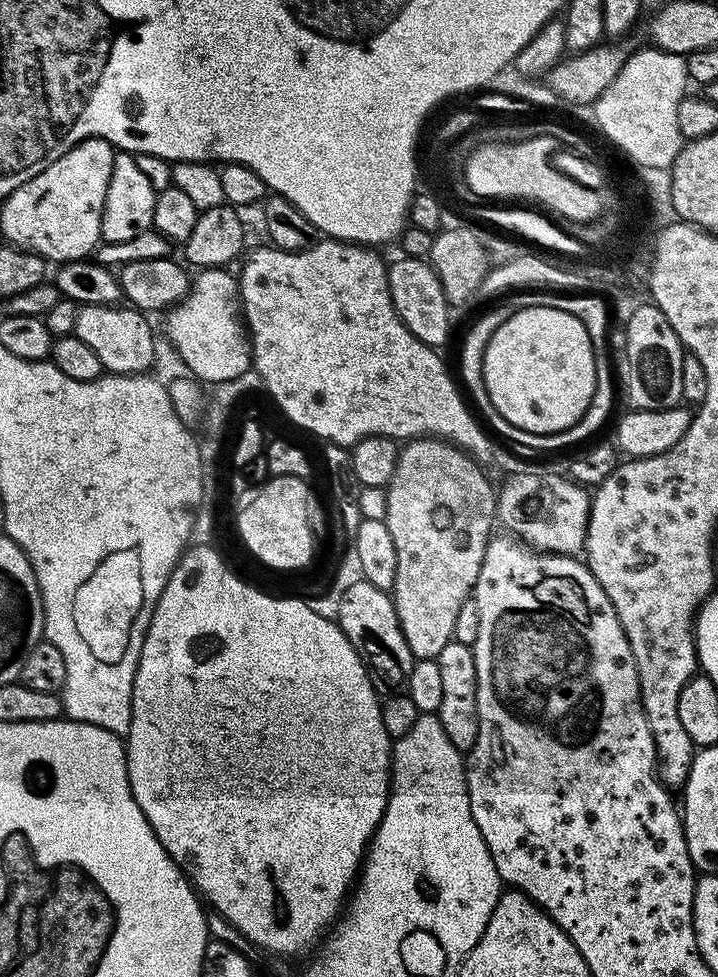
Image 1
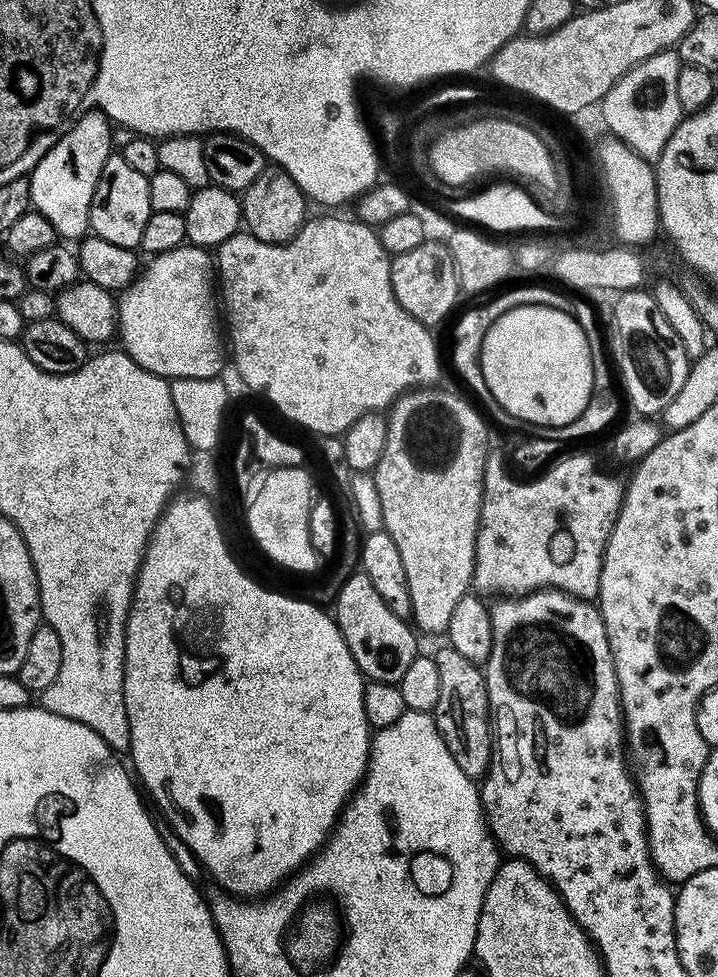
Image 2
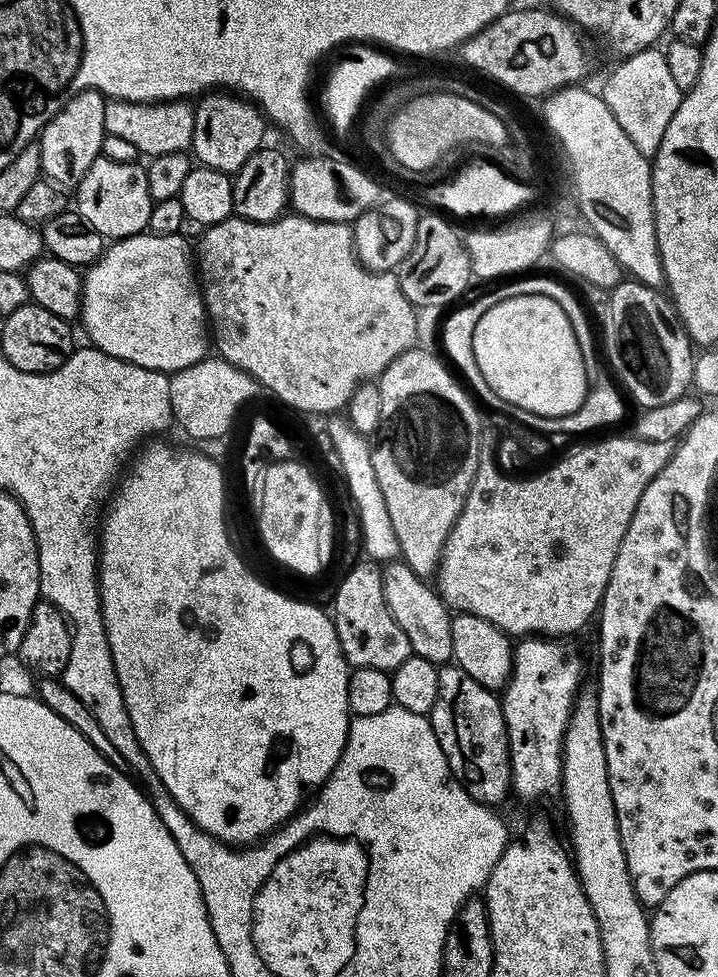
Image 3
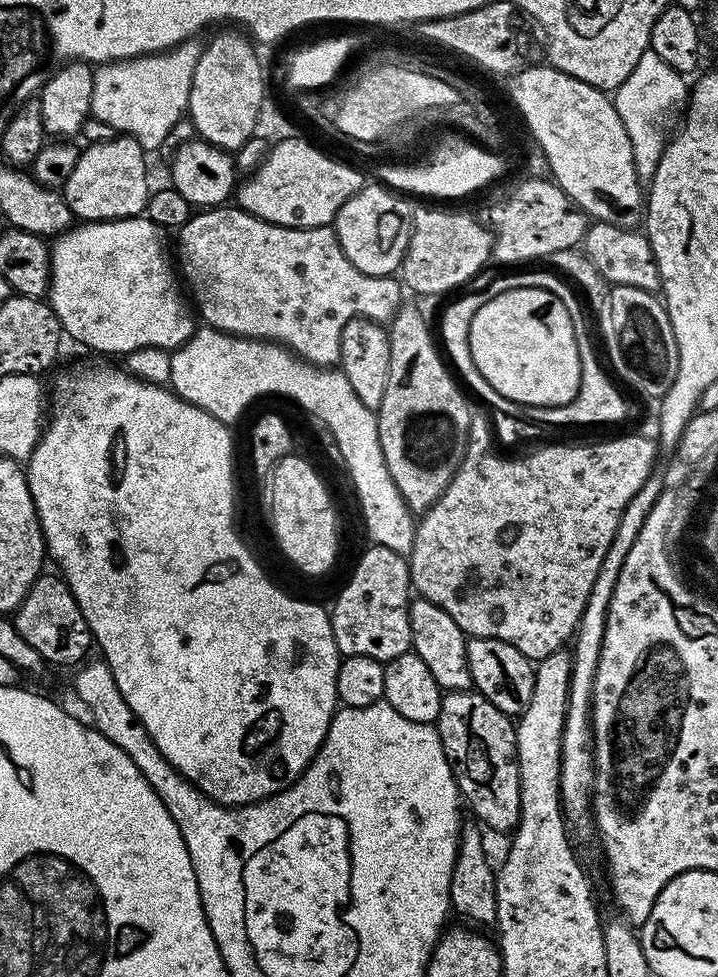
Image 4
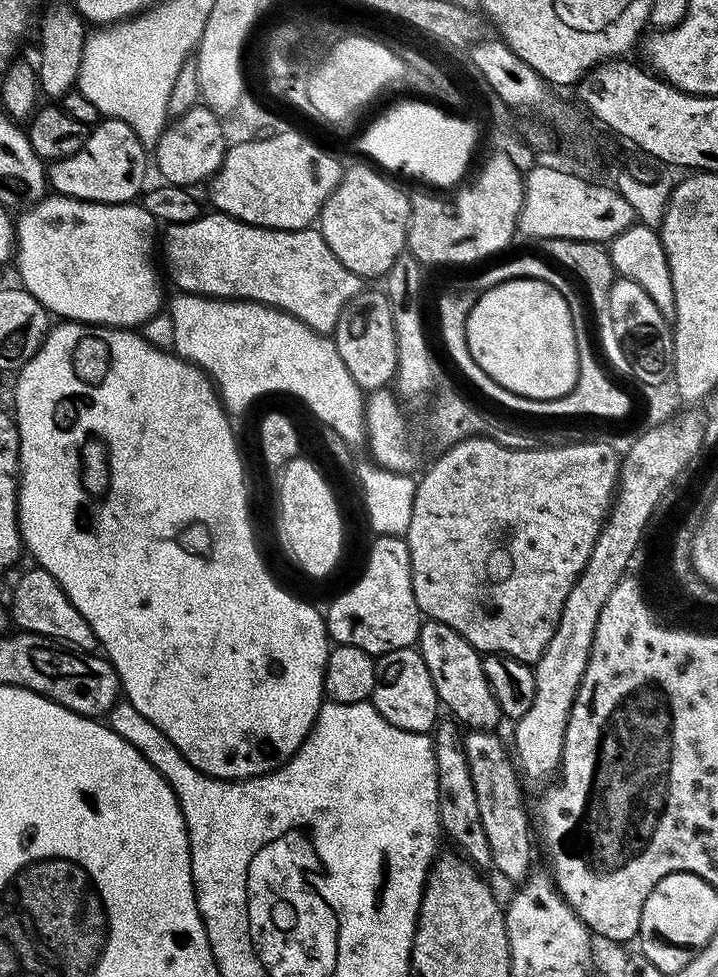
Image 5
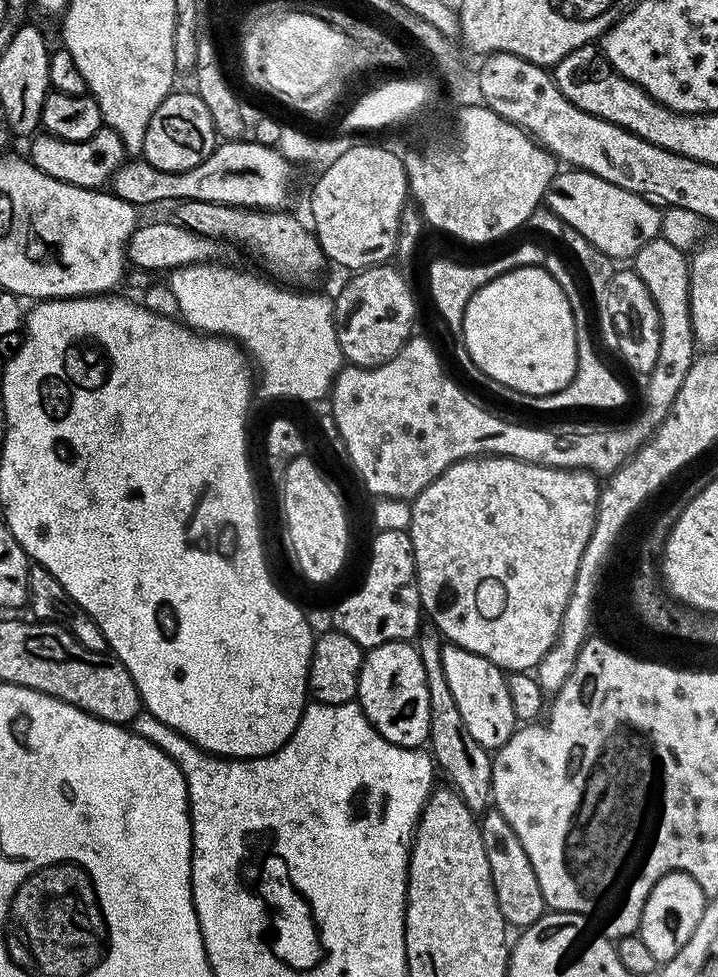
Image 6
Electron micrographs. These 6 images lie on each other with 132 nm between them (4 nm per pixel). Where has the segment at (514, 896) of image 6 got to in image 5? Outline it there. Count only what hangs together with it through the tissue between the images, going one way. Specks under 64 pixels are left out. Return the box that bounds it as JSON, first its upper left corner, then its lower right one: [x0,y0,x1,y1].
[464,730,534,882]

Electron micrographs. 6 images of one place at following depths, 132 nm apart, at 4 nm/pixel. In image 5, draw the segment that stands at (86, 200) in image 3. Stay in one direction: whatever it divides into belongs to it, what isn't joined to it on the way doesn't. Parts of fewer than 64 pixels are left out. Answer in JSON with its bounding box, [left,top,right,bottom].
[46,118,150,204]

